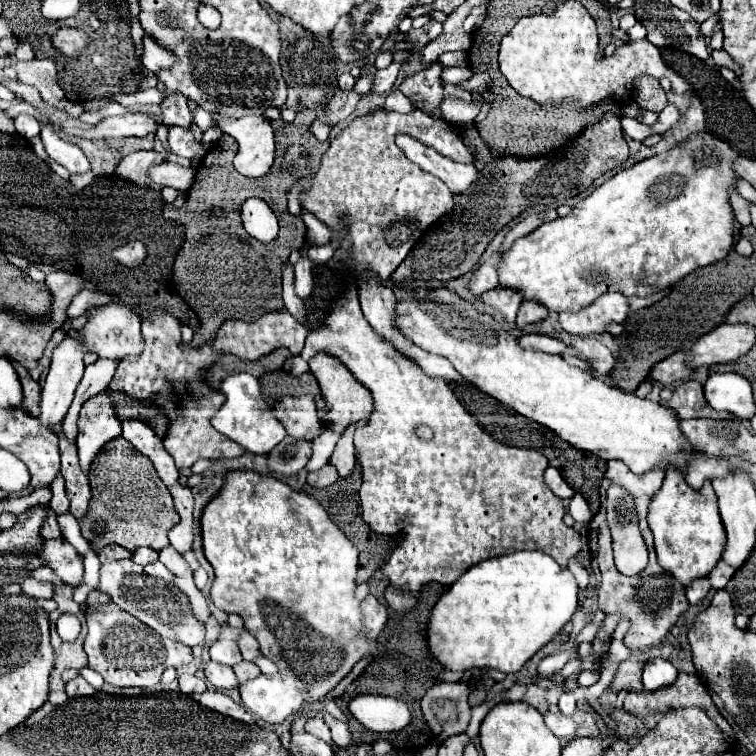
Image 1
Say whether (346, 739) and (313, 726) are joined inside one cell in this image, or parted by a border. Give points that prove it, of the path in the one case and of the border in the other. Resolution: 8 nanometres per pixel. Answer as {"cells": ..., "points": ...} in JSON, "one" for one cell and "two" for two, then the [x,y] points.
{"cells":"two","points":[[322,718],[323,721],[327,724],[327,727],[329,727],[330,729],[333,745]]}

